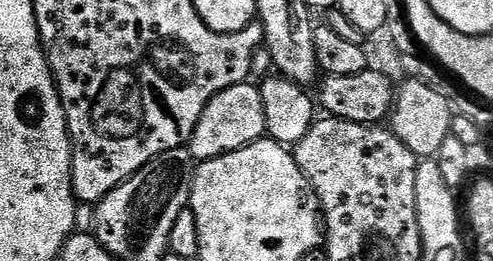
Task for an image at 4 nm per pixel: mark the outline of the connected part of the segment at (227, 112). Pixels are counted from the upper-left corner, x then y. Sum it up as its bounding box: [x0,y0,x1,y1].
[188,83,266,161]

